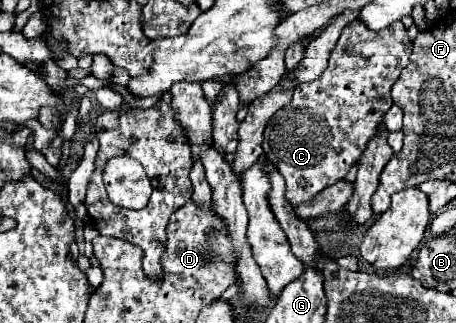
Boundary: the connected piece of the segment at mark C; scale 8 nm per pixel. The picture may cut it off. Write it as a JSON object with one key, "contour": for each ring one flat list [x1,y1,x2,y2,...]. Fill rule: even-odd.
{"contour":[[354,19,344,29,330,53,328,69,322,73,320,79,312,83,300,83,294,93,294,101,284,105,272,119,270,125,264,129,264,155,266,159,280,171,286,181,286,199,292,207,310,201,328,185,344,179,346,171,352,163,356,163,366,147,366,141,374,137,378,123,382,121,384,113,392,107,390,89,398,79,398,73,408,65,412,53,412,43,408,39,406,27,398,21,398,25,390,25,390,29,372,31,362,21]]}

